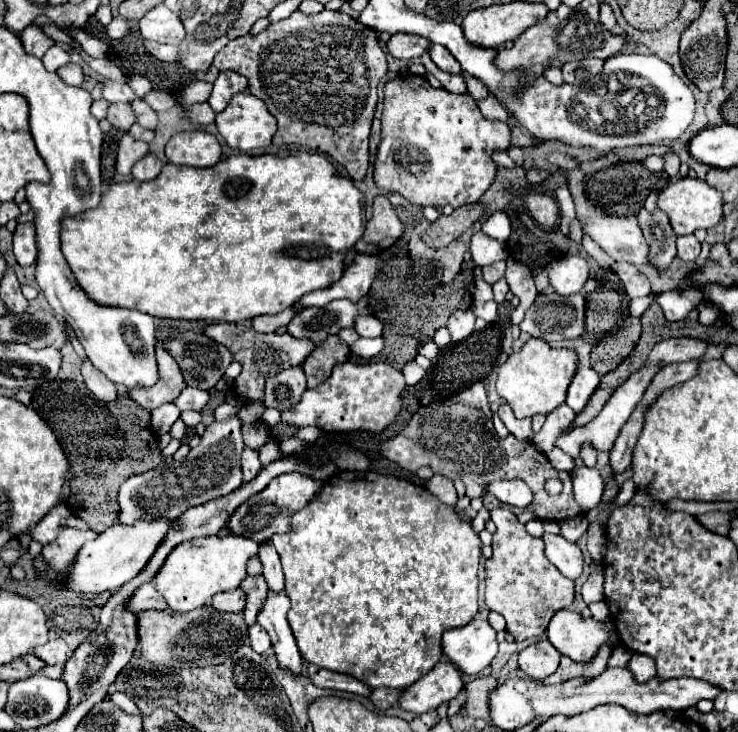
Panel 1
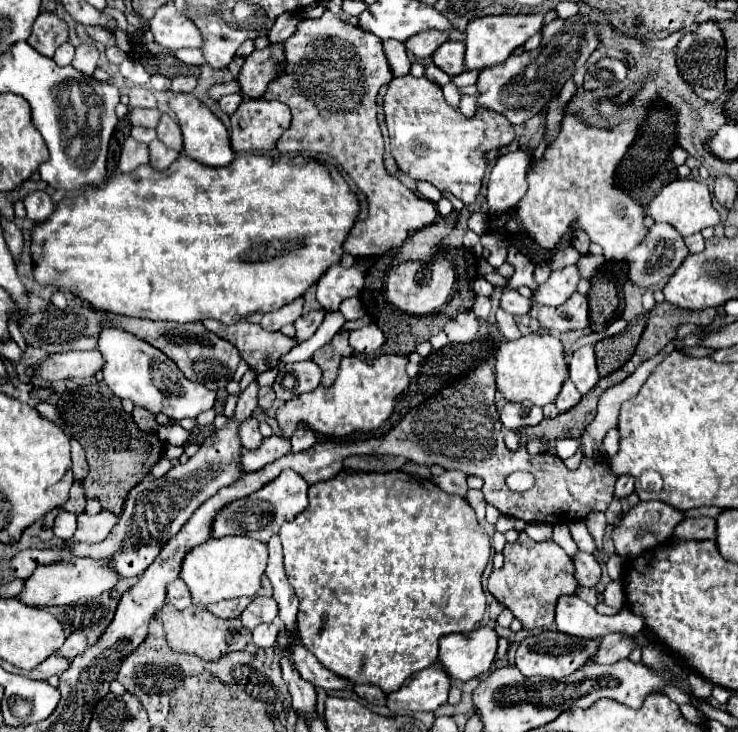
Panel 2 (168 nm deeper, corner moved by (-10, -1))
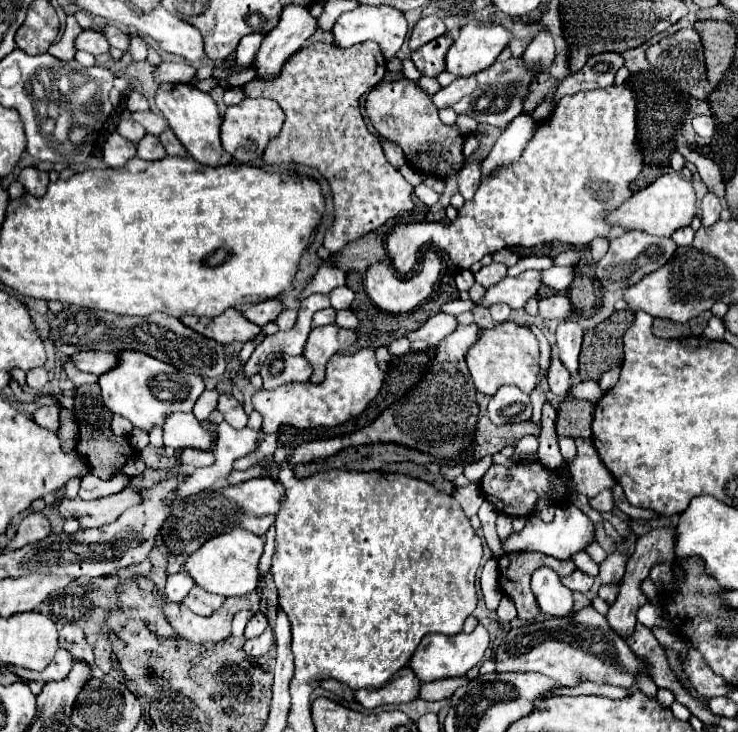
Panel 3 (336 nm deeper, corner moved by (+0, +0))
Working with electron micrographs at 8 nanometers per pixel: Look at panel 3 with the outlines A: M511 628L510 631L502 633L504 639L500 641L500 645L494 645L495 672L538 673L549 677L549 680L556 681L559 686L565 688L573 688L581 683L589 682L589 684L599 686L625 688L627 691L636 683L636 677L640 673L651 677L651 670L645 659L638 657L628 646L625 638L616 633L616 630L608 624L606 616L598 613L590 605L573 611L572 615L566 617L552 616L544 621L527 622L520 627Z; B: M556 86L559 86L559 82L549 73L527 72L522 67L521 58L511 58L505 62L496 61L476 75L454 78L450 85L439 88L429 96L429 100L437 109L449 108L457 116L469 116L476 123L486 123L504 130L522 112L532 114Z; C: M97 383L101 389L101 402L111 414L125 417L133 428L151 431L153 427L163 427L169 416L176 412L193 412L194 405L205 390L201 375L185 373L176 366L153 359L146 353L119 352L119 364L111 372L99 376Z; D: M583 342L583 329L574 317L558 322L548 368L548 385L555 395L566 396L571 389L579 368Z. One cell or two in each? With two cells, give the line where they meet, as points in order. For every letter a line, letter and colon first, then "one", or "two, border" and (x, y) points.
A: one
B: two, border (539, 74), (525, 87), (522, 99), (523, 111)
C: one
D: two, border (555, 346), (556, 354), (574, 378)

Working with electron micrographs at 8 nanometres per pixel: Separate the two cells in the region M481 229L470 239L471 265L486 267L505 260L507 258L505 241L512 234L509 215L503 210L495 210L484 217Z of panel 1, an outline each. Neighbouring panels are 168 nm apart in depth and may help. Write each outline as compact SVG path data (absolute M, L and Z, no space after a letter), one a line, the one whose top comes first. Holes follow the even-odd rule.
M495 210L495 212L486 215L481 229L489 237L494 237L494 239L503 242L507 241L510 238L510 234L512 234L511 220L503 210Z
M482 230L472 235L469 251L472 255L471 265L478 267L486 267L507 258L505 242L489 237Z

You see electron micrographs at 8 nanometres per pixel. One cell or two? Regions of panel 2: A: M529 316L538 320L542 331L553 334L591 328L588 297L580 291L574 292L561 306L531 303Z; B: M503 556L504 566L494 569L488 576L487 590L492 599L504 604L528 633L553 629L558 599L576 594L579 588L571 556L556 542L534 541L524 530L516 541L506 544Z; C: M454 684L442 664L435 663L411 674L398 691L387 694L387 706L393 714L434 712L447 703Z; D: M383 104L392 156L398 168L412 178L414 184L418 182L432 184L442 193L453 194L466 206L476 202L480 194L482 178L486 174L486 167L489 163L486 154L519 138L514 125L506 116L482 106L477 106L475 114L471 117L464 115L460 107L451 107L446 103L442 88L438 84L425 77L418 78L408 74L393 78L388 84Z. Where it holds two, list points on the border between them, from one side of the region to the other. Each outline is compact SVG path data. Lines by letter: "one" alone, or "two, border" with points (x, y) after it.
A: one
B: one
C: one
D: one

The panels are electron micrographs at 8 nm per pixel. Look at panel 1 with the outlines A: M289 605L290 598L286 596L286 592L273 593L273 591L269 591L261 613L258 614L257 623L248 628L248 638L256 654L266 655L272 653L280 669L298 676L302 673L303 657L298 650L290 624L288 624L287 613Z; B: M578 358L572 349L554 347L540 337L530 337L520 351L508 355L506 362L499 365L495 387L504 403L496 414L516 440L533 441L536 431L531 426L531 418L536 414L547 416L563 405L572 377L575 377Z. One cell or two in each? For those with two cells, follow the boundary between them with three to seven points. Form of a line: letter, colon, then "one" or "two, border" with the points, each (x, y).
A: two, border (257, 621), (269, 637), (270, 652)
B: two, border (504, 402), (518, 417), (527, 416), (530, 418)

